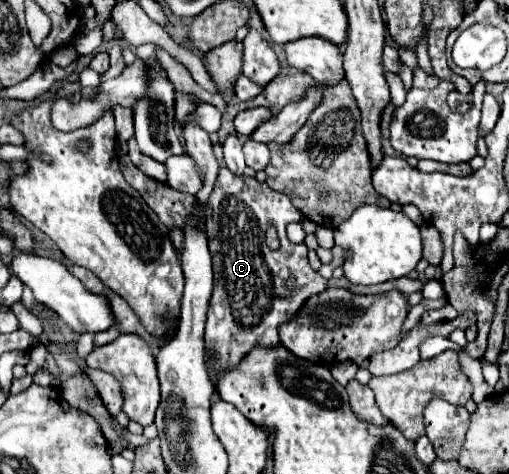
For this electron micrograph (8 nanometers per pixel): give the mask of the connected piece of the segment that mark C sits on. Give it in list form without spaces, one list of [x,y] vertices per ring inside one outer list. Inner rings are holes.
[[[220,168],[214,192],[210,196],[210,204],[206,208],[206,232],[214,262],[214,290],[206,320],[206,354],[214,354],[222,366],[236,364],[238,360],[242,360],[246,350],[250,350],[254,344],[280,344],[278,324],[290,320],[294,312],[298,312],[302,300],[310,298],[310,294],[326,290],[328,282],[310,268],[306,244],[292,244],[286,238],[286,226],[290,222],[300,220],[302,214],[292,206],[290,198],[282,192],[272,190],[266,182],[258,182],[252,176],[236,176],[228,168]],[[268,226],[274,226],[278,232],[278,250],[270,250],[266,244]]]

